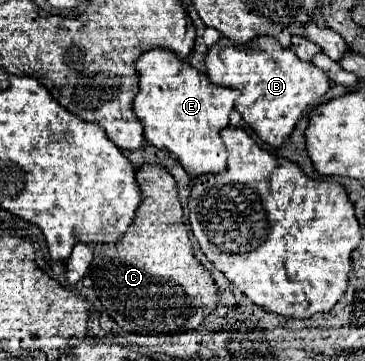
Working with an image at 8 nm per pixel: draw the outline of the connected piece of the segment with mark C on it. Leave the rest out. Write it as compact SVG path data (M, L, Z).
M142 165L136 171L136 181L142 191L142 203L136 209L134 223L116 243L96 243L92 247L94 261L88 275L94 281L94 291L104 303L108 315L128 333L140 335L178 335L196 331L218 303L218 287L212 275L194 259L192 243L182 221L182 205L174 177L160 165Z

